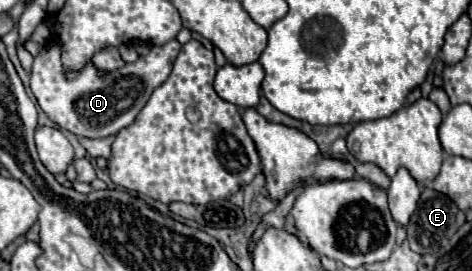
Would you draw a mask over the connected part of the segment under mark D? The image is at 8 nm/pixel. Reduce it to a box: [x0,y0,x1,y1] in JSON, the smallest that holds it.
[31,39,181,137]

